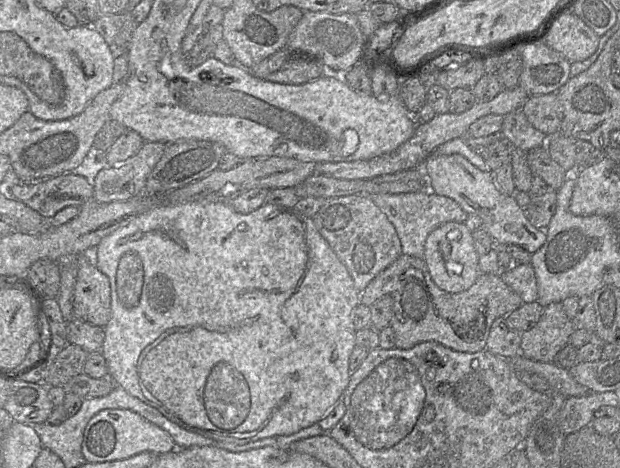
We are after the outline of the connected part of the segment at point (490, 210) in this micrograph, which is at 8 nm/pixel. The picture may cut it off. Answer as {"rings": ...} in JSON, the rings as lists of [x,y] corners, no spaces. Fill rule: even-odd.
{"rings":[[[460,154],[430,155],[423,162],[422,170],[430,191],[453,199],[467,214],[477,215],[482,219],[483,229],[493,239],[495,246],[516,244],[533,254],[546,242],[546,231],[535,228],[528,221],[514,196],[499,192],[492,172],[481,171]]]}

